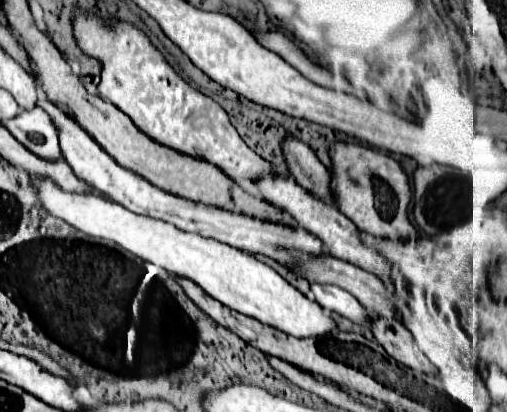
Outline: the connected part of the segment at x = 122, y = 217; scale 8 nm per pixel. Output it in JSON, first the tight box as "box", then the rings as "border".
{"box":[30,176,338,338],"border":[[[30,176],[30,182],[36,190],[40,204],[44,206],[44,210],[48,210],[48,214],[62,218],[64,222],[68,222],[70,226],[88,236],[112,240],[120,244],[124,250],[132,252],[134,256],[148,260],[178,278],[188,278],[196,282],[206,294],[210,294],[212,298],[240,314],[252,316],[268,326],[274,326],[298,338],[318,338],[330,334],[332,330],[338,330],[334,320],[330,318],[330,312],[326,312],[314,300],[308,300],[300,290],[288,284],[276,270],[238,248],[222,244],[214,238],[204,238],[196,232],[180,230],[174,224],[158,218],[134,214],[124,206],[92,192],[64,192],[50,178]]]}

